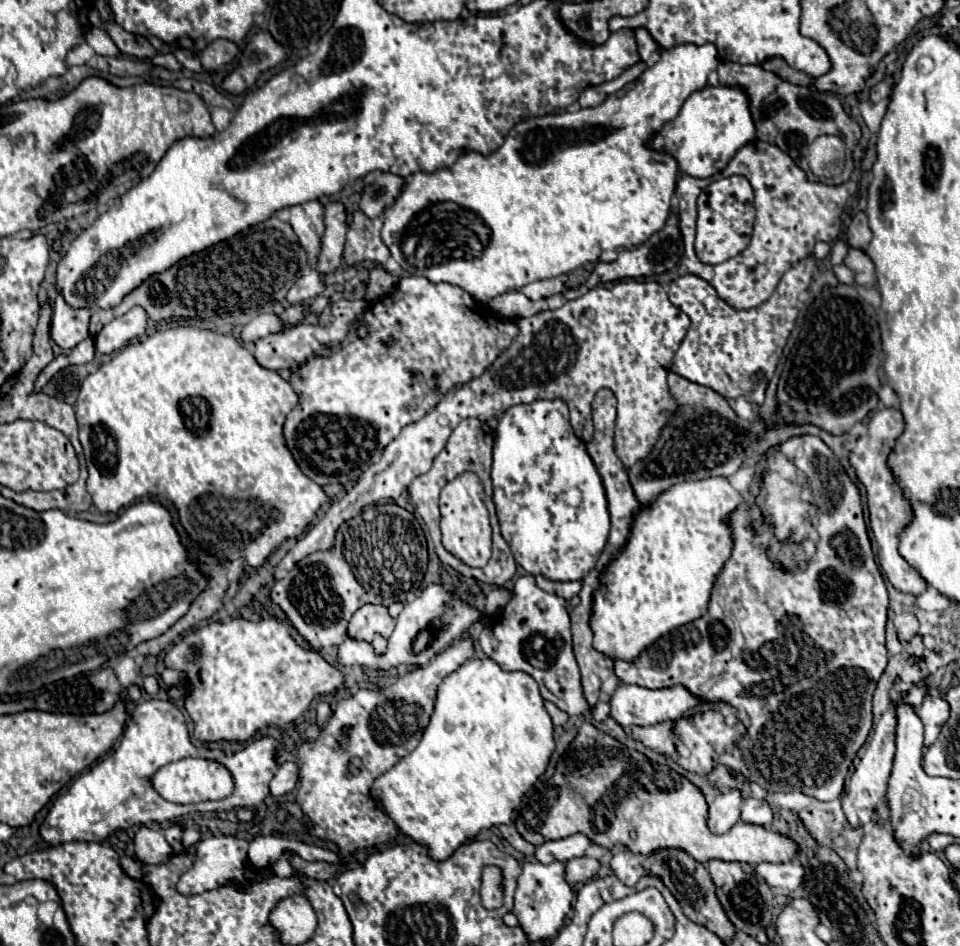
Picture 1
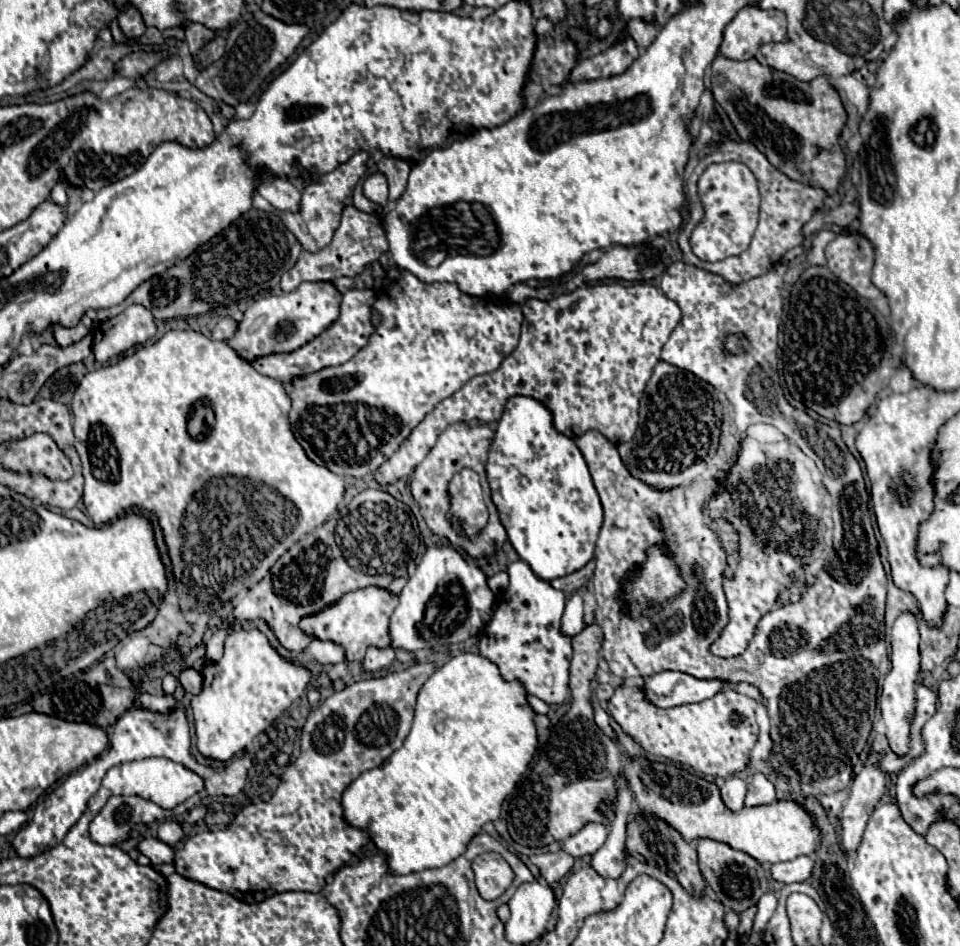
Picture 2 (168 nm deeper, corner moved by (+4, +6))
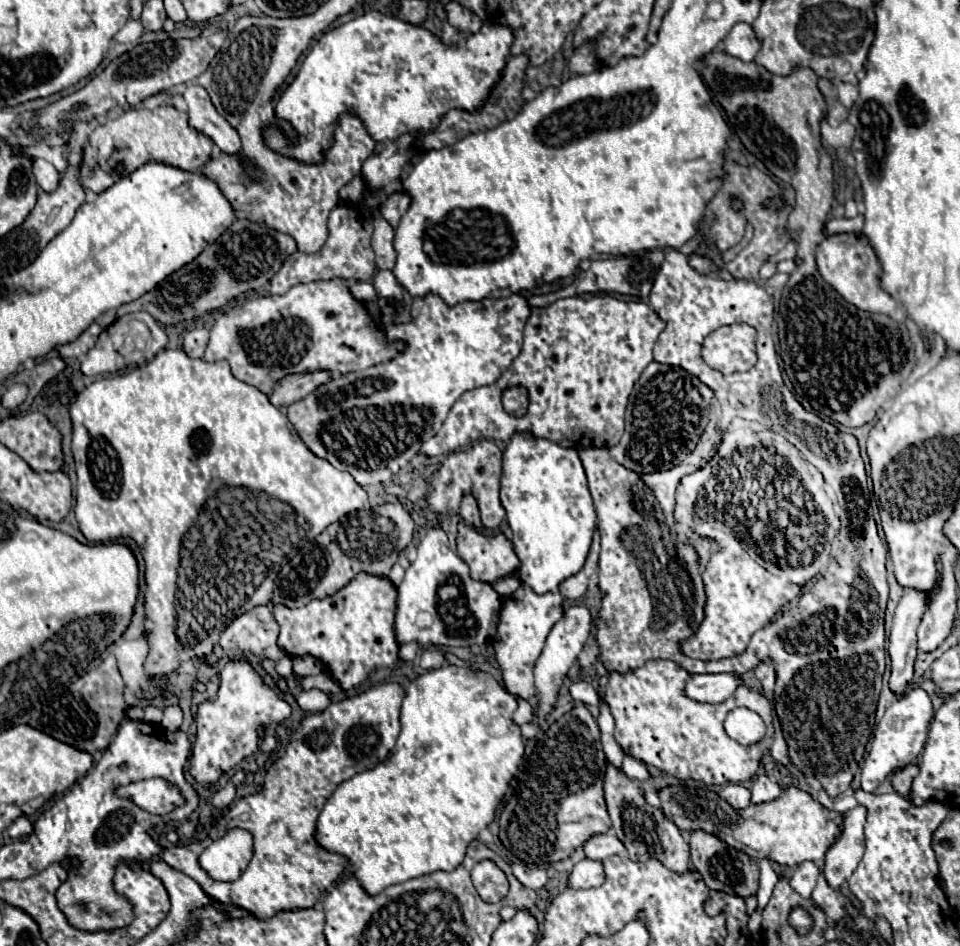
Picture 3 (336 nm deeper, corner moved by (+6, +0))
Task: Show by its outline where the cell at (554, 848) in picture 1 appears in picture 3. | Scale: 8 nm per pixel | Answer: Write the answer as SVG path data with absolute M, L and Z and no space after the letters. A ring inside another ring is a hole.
M593 835L585 845L583 845L583 851L585 851L585 857L589 859L595 859L595 861L603 861L611 855L623 855L627 853L623 843L615 837L615 835Z

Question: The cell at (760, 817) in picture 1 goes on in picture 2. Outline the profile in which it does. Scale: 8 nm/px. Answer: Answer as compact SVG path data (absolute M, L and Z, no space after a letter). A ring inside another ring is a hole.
M755 773L749 789L747 789L747 799L745 799L745 807L755 807L755 805L767 805L773 803L775 797L775 787L773 783L763 775L763 773Z

